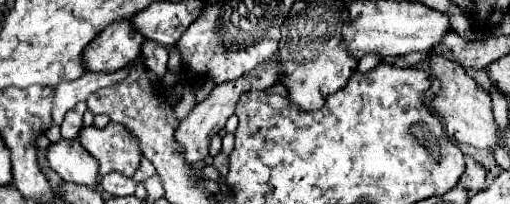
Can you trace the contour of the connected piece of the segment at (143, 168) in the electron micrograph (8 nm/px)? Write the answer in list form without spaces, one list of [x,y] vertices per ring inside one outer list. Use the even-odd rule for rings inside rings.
[[[143,157],[143,159],[141,159],[141,165],[139,165],[139,169],[137,169],[137,173],[133,175],[133,179],[141,183],[141,181],[149,179],[153,173],[155,173],[155,167],[153,167],[153,165]]]

